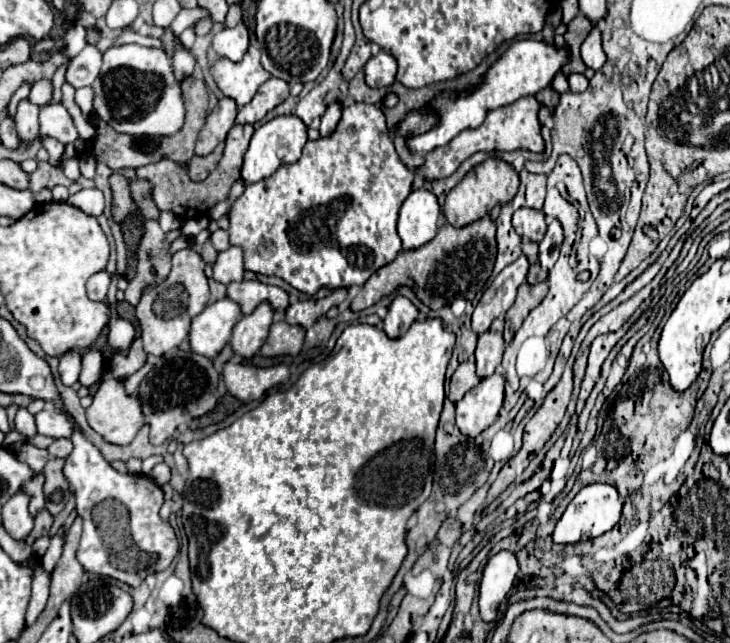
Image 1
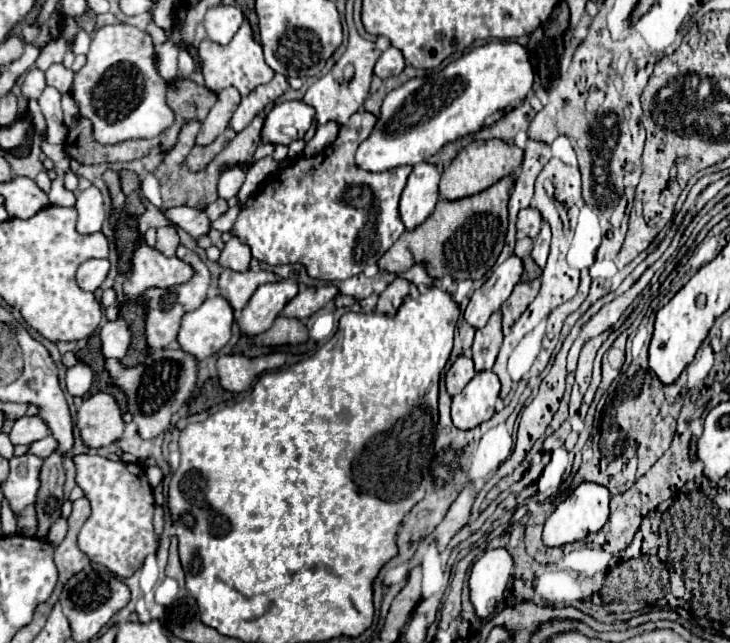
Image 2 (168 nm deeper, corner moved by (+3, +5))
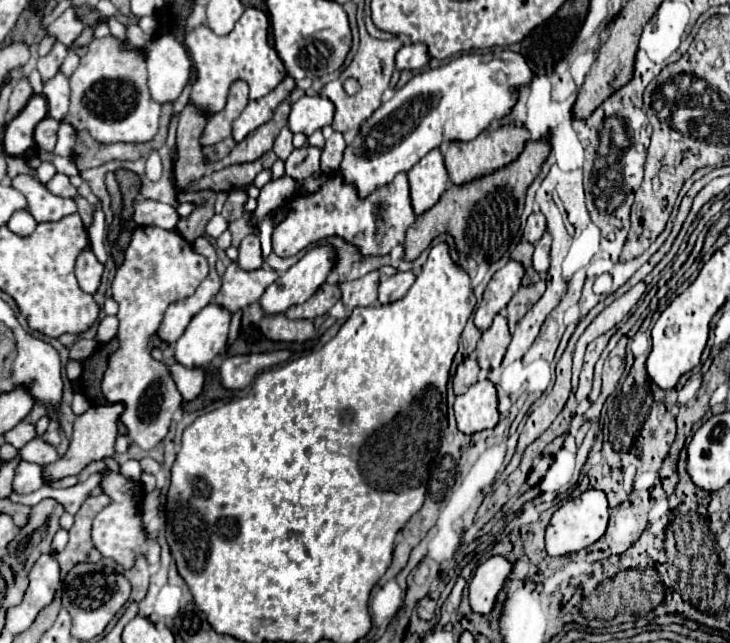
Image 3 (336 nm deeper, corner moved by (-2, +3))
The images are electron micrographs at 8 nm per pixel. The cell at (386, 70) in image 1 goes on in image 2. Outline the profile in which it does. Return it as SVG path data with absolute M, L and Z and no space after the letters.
M389 46L389 48L379 56L373 72L375 72L375 76L379 76L381 80L385 80L385 78L389 78L389 76L399 76L403 68L405 68L405 60L403 60L401 50Z

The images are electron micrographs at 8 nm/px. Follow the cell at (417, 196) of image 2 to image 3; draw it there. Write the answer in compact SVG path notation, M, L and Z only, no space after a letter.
M438 148L430 150L410 172L410 196L416 216L432 208L448 186L448 172L444 166L444 156Z

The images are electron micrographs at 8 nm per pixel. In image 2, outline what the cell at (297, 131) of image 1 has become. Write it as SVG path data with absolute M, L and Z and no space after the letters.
M281 102L271 108L271 112L265 116L263 128L261 128L261 140L263 144L283 144L289 146L293 138L285 130L285 126L295 126L295 138L303 138L307 128L313 122L313 108L303 102Z

